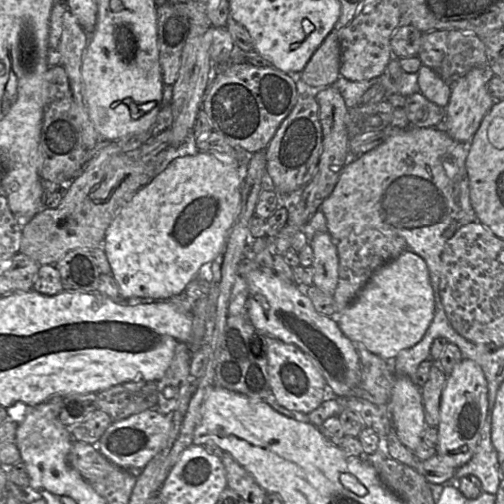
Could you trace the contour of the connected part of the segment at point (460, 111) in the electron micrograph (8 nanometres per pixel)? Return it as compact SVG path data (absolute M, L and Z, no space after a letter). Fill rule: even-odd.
M473 68L451 85L451 95L445 108L446 133L455 141L468 144L477 131L482 119L495 100L487 89L490 77L487 68Z

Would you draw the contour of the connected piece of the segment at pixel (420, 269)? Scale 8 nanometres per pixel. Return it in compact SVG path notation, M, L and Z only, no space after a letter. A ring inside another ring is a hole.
M407 249L372 274L356 298L338 313L336 322L342 333L354 344L363 344L381 358L394 360L402 350L414 346L423 338L433 316L434 298L427 265L420 256Z

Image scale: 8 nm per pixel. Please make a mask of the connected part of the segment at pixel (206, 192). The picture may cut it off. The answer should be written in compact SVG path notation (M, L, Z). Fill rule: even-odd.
M199 151L195 155L177 157L118 211L106 231L102 247L120 294L127 299L120 304L137 305L178 296L196 278L200 268L218 256L239 210L247 167L222 153Z

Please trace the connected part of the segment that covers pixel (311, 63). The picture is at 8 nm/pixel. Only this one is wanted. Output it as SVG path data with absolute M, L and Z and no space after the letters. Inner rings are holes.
M332 31L296 77L311 88L321 89L334 84L340 76L339 67L339 39L337 32Z

